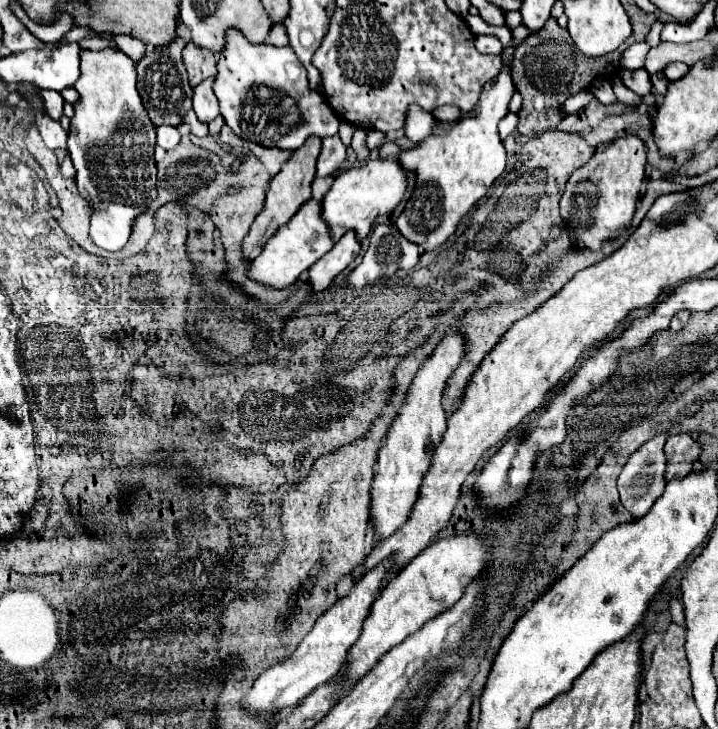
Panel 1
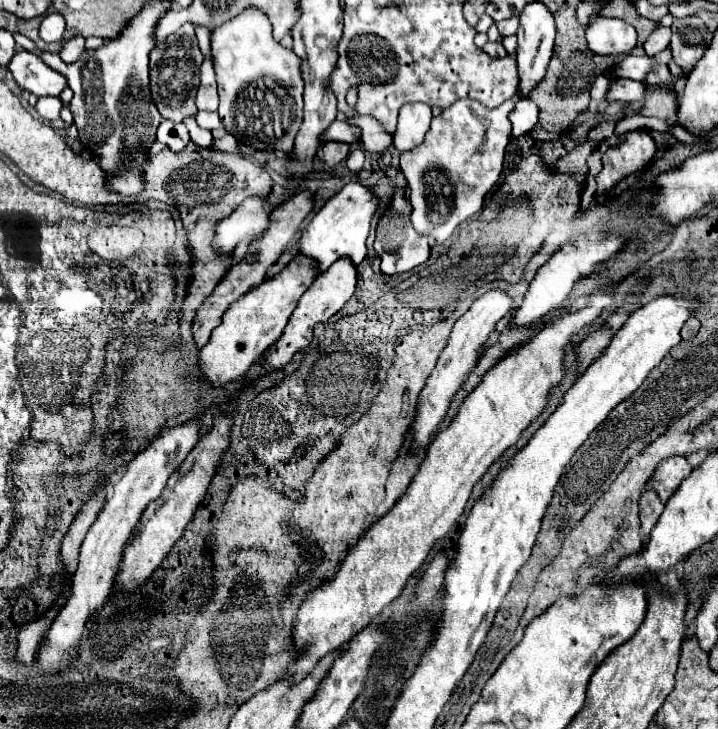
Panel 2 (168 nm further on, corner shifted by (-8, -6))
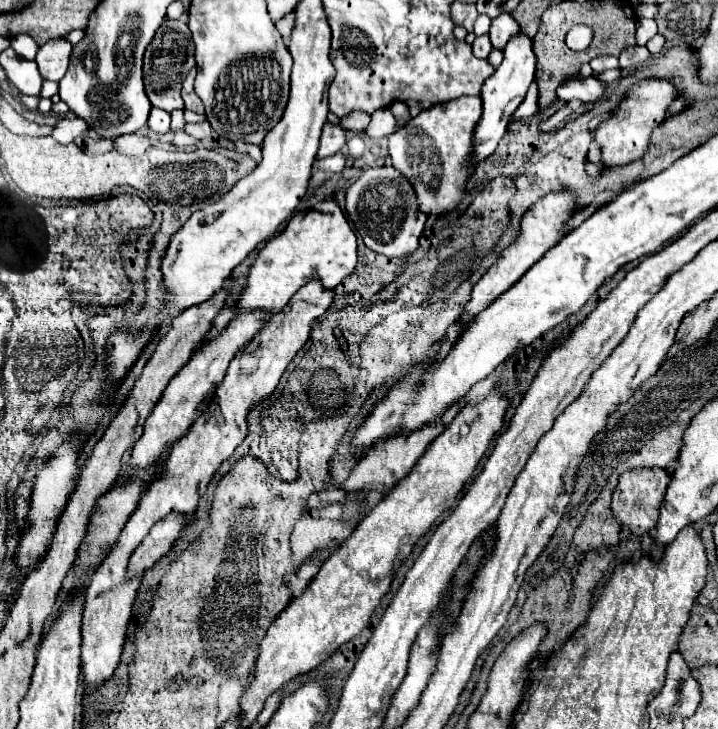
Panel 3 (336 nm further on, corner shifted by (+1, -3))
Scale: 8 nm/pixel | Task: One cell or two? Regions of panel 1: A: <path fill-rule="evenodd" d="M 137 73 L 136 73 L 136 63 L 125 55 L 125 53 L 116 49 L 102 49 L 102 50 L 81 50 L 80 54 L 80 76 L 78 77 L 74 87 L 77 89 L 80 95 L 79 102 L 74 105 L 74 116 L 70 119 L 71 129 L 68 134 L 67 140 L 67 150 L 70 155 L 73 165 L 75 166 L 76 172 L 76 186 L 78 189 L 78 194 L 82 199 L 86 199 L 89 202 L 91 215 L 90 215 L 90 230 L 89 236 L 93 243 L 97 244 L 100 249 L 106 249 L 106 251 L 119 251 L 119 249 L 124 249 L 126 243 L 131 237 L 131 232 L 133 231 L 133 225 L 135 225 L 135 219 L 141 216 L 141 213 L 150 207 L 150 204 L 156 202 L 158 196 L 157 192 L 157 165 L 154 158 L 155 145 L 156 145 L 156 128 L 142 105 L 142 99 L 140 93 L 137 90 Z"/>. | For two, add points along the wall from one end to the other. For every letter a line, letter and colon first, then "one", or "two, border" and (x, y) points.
A: one

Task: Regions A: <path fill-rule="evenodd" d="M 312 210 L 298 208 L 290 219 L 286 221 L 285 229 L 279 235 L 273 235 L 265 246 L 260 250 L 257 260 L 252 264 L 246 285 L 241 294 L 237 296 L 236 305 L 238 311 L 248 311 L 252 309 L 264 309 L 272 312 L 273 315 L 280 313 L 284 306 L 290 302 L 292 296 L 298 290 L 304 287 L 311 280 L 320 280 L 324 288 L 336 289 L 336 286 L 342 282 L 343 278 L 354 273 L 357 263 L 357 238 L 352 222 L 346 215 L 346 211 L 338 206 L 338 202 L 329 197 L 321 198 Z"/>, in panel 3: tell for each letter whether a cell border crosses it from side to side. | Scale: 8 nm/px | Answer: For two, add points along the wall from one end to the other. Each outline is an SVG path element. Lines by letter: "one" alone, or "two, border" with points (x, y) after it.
A: one

